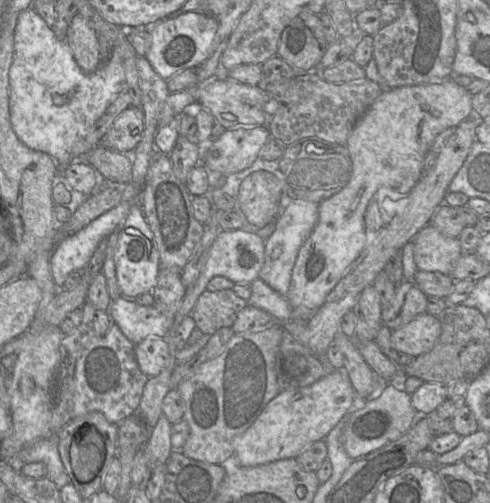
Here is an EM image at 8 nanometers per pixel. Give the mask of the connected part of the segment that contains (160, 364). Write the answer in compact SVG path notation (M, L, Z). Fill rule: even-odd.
M147 338L135 346L137 364L148 378L155 377L168 365L170 358L166 339Z

